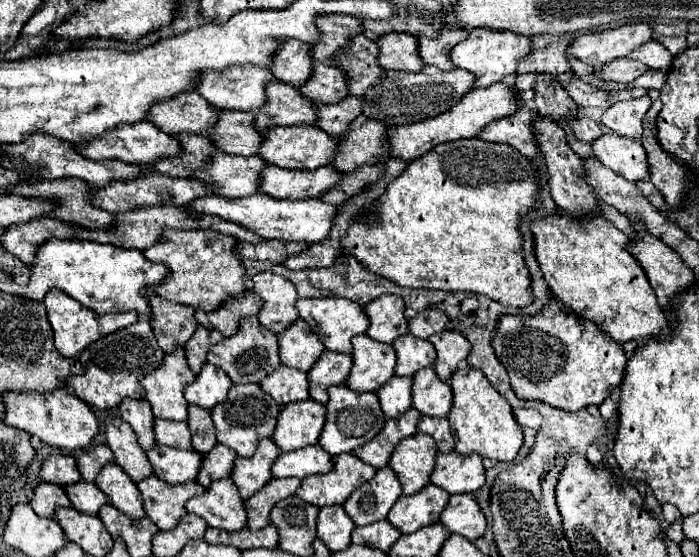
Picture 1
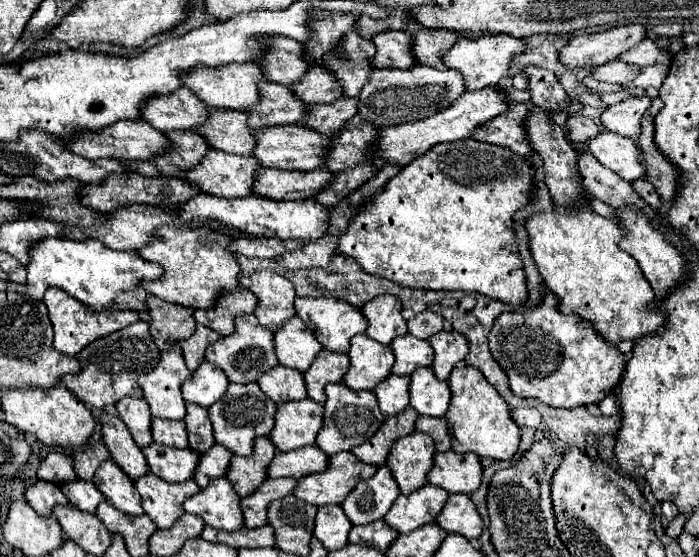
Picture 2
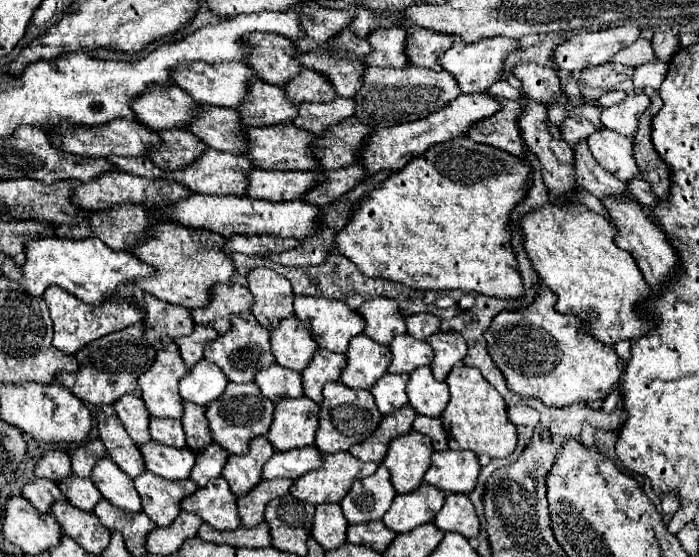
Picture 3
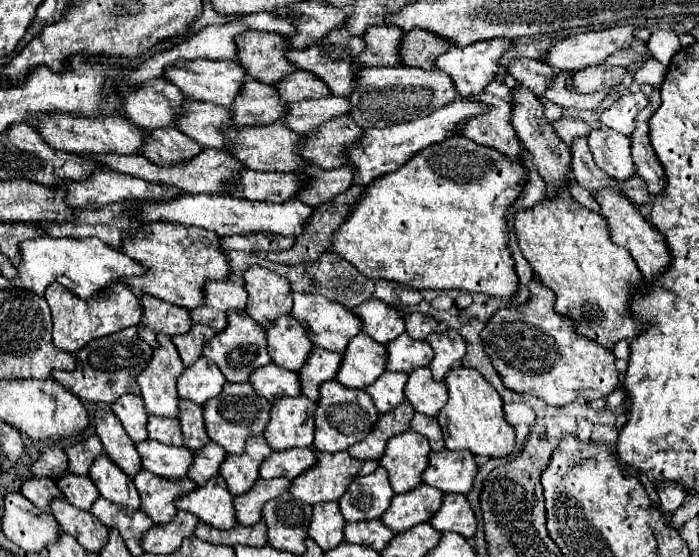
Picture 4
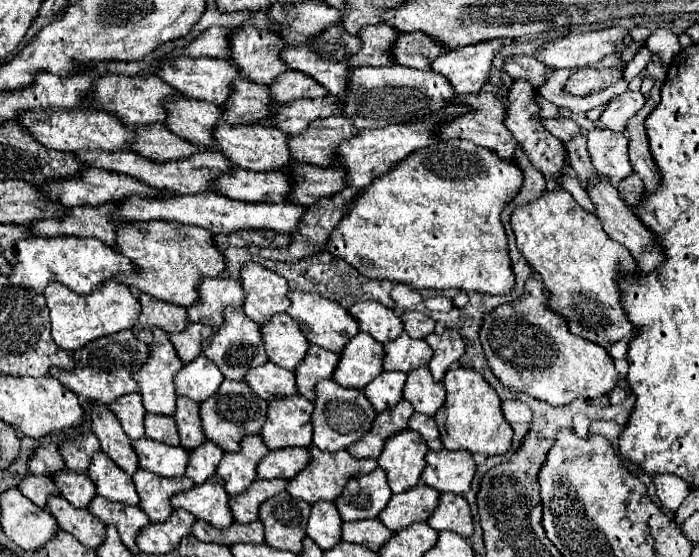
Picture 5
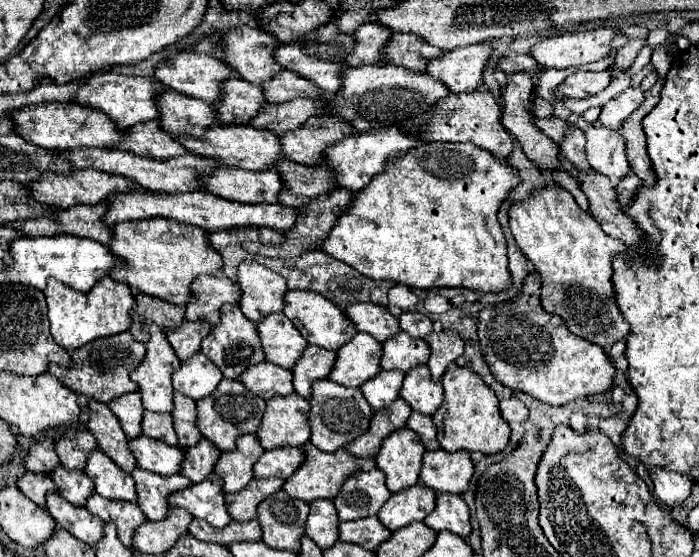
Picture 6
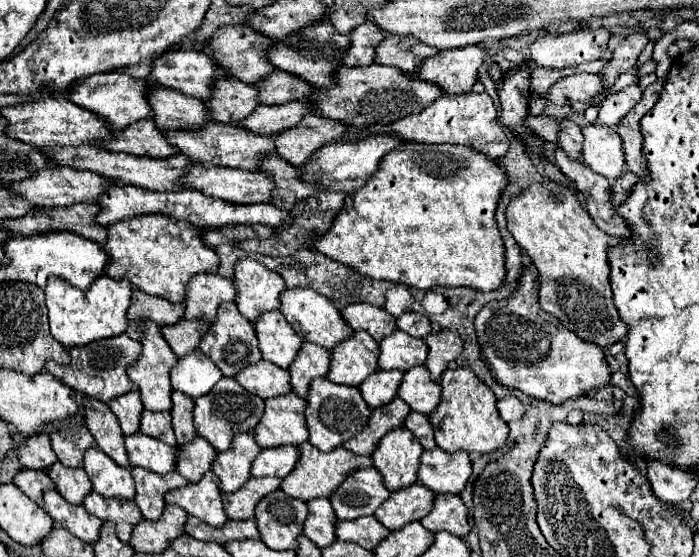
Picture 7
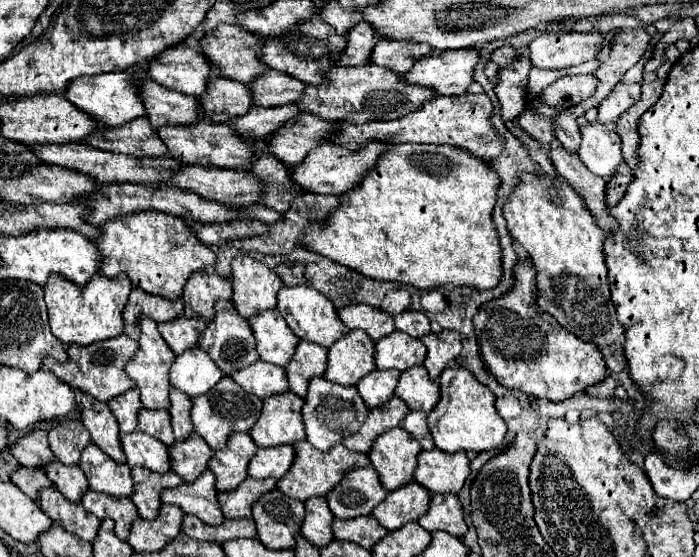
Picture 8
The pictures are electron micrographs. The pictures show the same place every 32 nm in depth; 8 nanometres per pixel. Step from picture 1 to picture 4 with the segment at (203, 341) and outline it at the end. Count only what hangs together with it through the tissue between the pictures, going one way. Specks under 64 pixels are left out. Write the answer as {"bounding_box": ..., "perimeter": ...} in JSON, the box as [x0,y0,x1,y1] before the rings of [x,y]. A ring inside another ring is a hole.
{"bounding_box":[172,324,216,366],"perimeter":[[[194,324],[188,334],[180,334],[180,336],[172,338],[172,342],[176,344],[176,348],[180,352],[184,366],[192,366],[202,356],[204,342],[210,340],[212,336],[216,336],[214,328],[204,326],[204,324]]]}

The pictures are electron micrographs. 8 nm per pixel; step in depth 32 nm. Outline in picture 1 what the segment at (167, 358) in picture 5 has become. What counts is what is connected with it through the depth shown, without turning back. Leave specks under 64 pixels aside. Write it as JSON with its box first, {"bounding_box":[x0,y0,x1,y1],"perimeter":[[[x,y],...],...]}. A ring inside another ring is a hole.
{"bounding_box":[140,348,196,422],"perimeter":[[[176,348],[174,354],[168,354],[162,366],[140,380],[146,390],[146,400],[152,404],[156,418],[186,422],[188,420],[188,402],[184,400],[184,388],[196,380],[194,372],[188,368],[184,348]]]}

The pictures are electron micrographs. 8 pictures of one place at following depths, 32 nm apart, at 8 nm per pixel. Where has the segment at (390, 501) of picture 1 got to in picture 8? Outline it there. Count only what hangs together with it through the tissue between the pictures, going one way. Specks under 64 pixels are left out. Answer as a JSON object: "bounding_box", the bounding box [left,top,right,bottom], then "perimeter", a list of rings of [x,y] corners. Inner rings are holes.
{"bounding_box":[326,466,388,520],"perimeter":[[[372,466],[348,472],[344,480],[326,496],[332,514],[340,520],[368,516],[388,496],[378,472]]]}

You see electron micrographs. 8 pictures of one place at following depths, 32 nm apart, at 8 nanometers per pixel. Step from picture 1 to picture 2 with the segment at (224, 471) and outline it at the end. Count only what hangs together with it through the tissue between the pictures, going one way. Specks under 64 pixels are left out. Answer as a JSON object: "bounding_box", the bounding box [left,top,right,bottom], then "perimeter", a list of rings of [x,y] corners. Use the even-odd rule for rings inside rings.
{"bounding_box":[194,444,232,488],"perimeter":[[[214,444],[208,452],[204,452],[200,456],[200,464],[196,468],[194,480],[200,488],[206,488],[210,480],[214,478],[222,478],[228,472],[228,464],[232,460],[232,452],[228,452],[228,448],[224,448],[222,444]]]}

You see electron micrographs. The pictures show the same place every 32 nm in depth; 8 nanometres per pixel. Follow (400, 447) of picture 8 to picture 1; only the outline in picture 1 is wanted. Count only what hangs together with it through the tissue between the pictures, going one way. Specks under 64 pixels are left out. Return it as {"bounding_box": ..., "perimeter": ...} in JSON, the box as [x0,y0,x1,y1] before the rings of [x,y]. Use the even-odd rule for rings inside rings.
{"bounding_box":[390,432,436,494],"perimeter":[[[422,432],[402,440],[396,446],[390,458],[390,468],[400,478],[404,494],[414,494],[416,490],[422,490],[430,484],[430,476],[436,466],[436,456],[436,442],[432,440],[432,436]]]}

